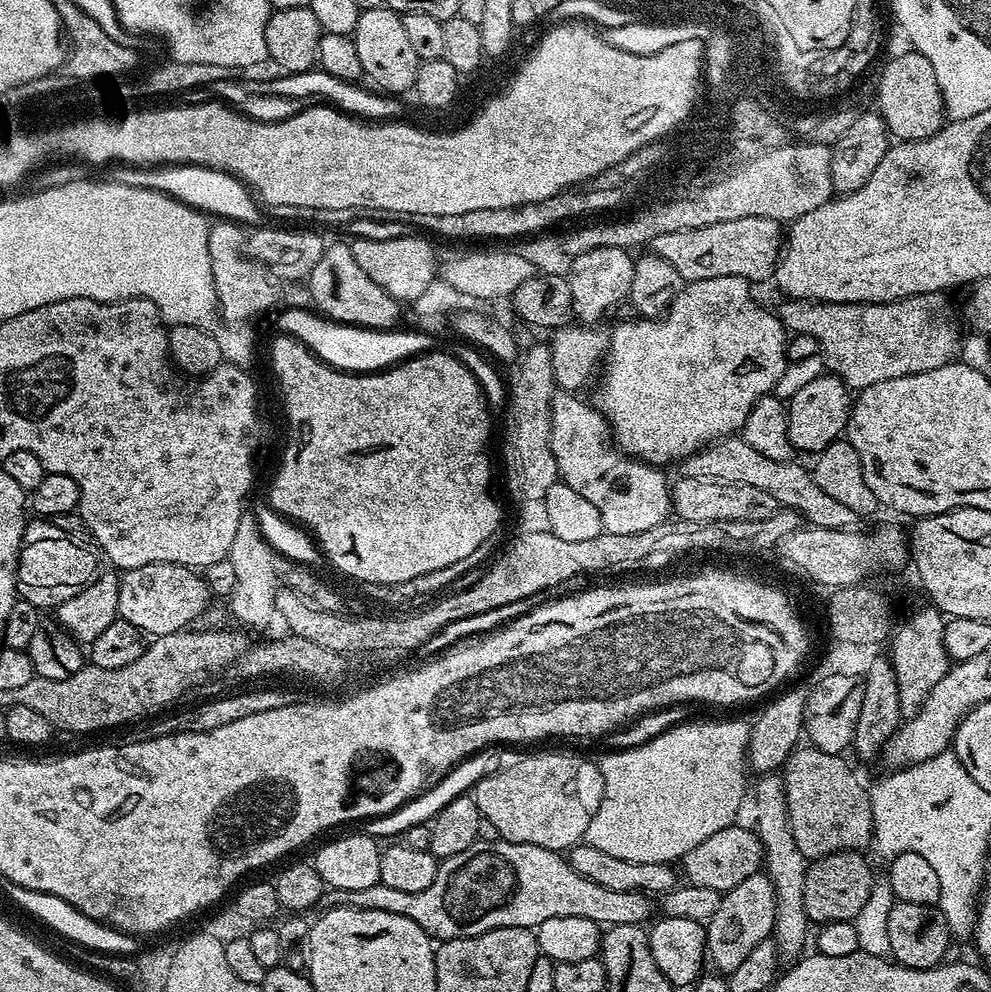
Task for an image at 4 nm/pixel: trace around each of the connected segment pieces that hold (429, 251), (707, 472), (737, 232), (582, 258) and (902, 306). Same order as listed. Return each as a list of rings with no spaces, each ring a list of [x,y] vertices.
[[[398,236],[396,238],[358,238],[350,242],[354,262],[366,276],[382,286],[391,297],[401,304],[412,304],[426,287],[438,276],[438,260],[433,246],[422,238]]]
[[[733,434],[714,440],[711,444],[705,444],[694,454],[679,461],[678,472],[680,476],[690,478],[706,478],[707,480],[721,480],[727,484],[758,486],[758,490],[766,490],[766,494],[770,494],[770,498],[774,498],[777,505],[793,508],[799,512],[809,525],[817,528],[851,529],[852,523],[857,519],[854,510],[842,506],[842,502],[834,502],[830,494],[825,494],[812,481],[811,471],[796,463],[795,459],[766,458],[766,454],[754,450],[754,446],[750,446],[750,442],[746,442],[743,435]]]
[[[730,218],[730,222],[714,222],[694,230],[674,230],[674,234],[658,234],[651,251],[665,259],[684,282],[737,276],[749,282],[773,279],[782,255],[786,236],[779,220],[770,218]]]
[[[598,246],[597,249],[586,250],[582,254],[571,257],[566,279],[570,286],[570,294],[575,308],[575,319],[585,325],[592,326],[615,306],[619,300],[627,301],[631,283],[635,276],[636,261],[633,253],[627,248],[618,246]]]
[[[927,292],[901,300],[887,300],[881,304],[843,304],[784,298],[778,307],[778,315],[789,333],[809,336],[818,342],[820,353],[824,356],[824,367],[831,375],[843,380],[849,389],[859,390],[874,386],[874,382],[938,370],[938,366],[946,366],[959,357],[962,333],[952,317],[952,308],[946,297],[944,292]]]

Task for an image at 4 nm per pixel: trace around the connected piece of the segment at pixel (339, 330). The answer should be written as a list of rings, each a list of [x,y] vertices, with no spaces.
[[[292,308],[277,318],[279,331],[300,341],[314,356],[319,356],[325,364],[353,374],[367,374],[393,367],[411,357],[421,355],[433,347],[432,336],[419,330],[373,330],[351,324],[341,324],[325,318],[315,311],[303,312]]]

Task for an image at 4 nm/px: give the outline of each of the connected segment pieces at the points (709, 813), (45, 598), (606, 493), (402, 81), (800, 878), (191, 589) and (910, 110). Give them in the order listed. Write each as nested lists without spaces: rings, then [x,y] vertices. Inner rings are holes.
[[[708,720],[705,724],[680,724],[677,728],[672,728],[669,732],[664,732],[661,736],[656,736],[653,740],[648,740],[645,744],[640,744],[637,748],[624,748],[620,756],[599,757],[600,773],[604,779],[604,797],[586,830],[584,840],[590,846],[598,846],[605,854],[614,854],[614,858],[626,858],[626,862],[669,862],[679,861],[681,856],[686,854],[686,850],[694,850],[698,842],[706,842],[710,834],[718,834],[718,830],[729,828],[731,824],[737,823],[740,812],[740,787],[744,784],[744,771],[749,771],[748,762],[748,738],[750,728],[747,723],[740,720]]]
[[[32,518],[24,526],[24,543],[16,561],[16,590],[19,599],[29,600],[35,608],[55,609],[56,605],[74,598],[96,579],[96,556],[76,541],[75,535],[61,530],[51,519]]]
[[[556,390],[549,400],[550,450],[553,451],[554,461],[557,463],[559,479],[597,508],[598,514],[602,514],[604,531],[610,534],[642,534],[642,530],[651,530],[652,527],[664,523],[672,512],[670,480],[660,473],[663,471],[657,465],[645,464],[644,461],[621,452],[612,439],[604,415],[589,401],[587,404],[576,396],[579,395],[572,390]]]
[[[387,6],[383,8],[366,8],[361,11],[356,28],[351,34],[354,46],[358,46],[358,59],[362,61],[361,73],[369,76],[375,87],[384,94],[404,94],[414,86],[414,78],[418,78],[421,60],[414,54],[412,43],[402,26],[401,13]]]
[[[765,772],[756,784],[756,824],[755,831],[764,846],[764,864],[766,874],[771,877],[776,890],[776,927],[774,939],[776,948],[785,961],[792,962],[805,951],[804,943],[808,940],[810,921],[804,905],[806,890],[806,870],[809,860],[798,850],[794,834],[788,825],[788,807],[784,777],[776,772]],[[801,951],[801,952],[800,952]],[[800,952],[800,953],[799,953]]]
[[[154,562],[150,566],[127,569],[120,576],[119,619],[130,622],[130,626],[152,638],[185,631],[209,603],[210,593],[203,575],[181,564]]]
[[[915,50],[891,57],[889,64],[880,72],[880,85],[876,88],[876,104],[879,114],[888,126],[888,131],[897,141],[925,140],[946,123],[944,99],[934,78],[934,66]]]

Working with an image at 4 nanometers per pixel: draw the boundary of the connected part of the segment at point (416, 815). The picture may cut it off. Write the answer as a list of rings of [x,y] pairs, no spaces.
[[[487,748],[481,749],[475,755],[468,757],[467,760],[461,761],[453,769],[446,772],[436,783],[433,783],[428,789],[414,796],[411,800],[405,801],[395,811],[385,816],[373,817],[363,823],[362,830],[367,836],[375,836],[377,839],[383,840],[386,836],[394,838],[403,835],[404,831],[410,826],[427,823],[437,815],[454,797],[458,797],[467,793],[472,787],[475,787],[477,781],[484,775],[492,772],[499,772],[506,766],[514,766],[519,759],[519,753],[512,748]]]

